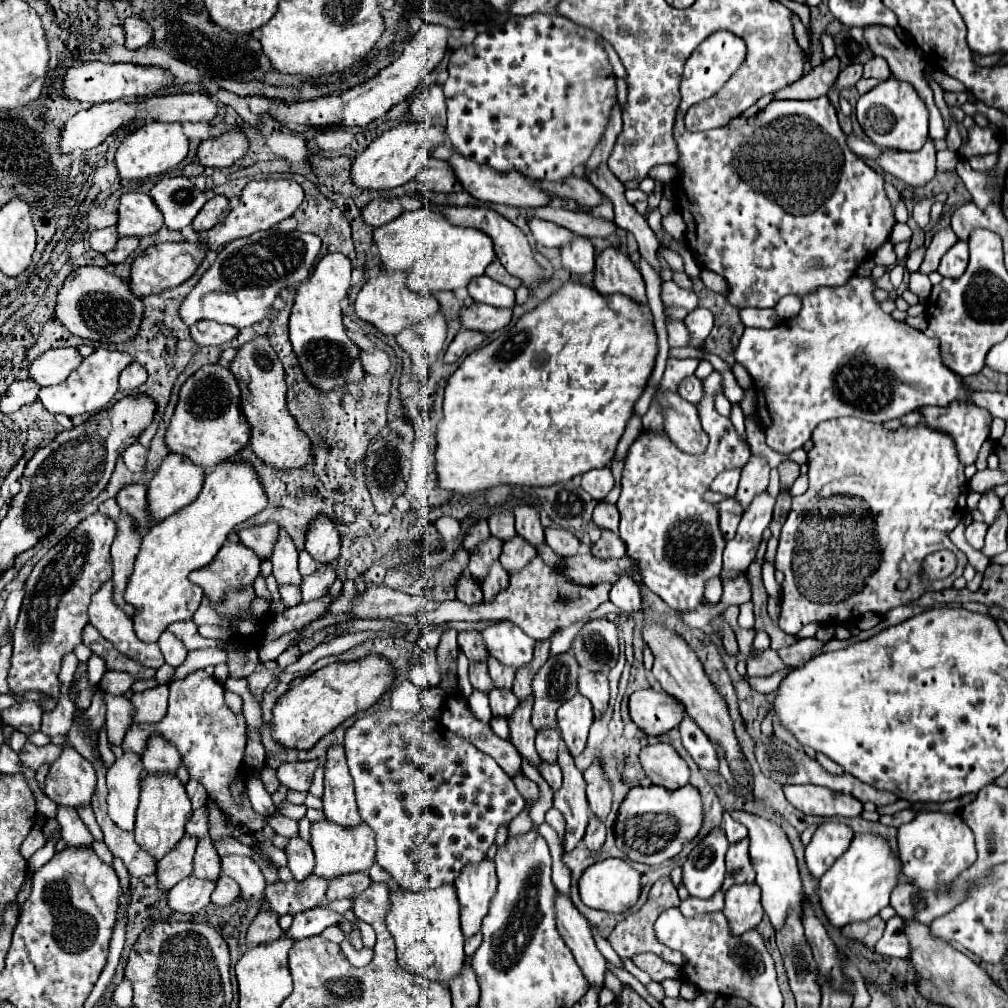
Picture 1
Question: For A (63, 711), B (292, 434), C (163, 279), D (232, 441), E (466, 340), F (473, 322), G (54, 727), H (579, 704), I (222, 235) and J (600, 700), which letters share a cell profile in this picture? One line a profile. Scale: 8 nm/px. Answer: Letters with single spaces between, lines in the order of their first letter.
A G
B
C
D
E
F
H
I
J

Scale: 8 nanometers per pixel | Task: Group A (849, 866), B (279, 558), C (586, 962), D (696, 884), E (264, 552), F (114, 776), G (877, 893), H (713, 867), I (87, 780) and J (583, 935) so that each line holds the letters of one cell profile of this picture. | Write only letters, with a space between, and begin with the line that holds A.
A G
B
C J
D H
E
F
I

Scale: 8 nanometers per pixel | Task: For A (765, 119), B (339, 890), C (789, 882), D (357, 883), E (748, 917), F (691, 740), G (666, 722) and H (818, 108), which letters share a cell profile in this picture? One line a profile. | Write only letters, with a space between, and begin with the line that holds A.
A H
B D
C
E
F
G

